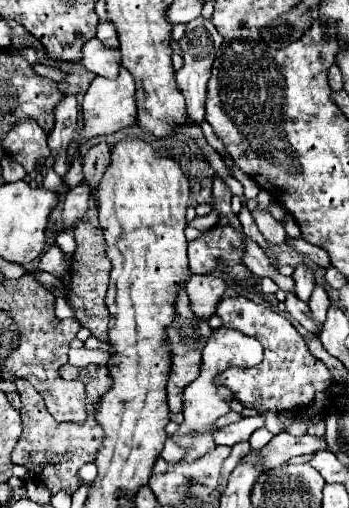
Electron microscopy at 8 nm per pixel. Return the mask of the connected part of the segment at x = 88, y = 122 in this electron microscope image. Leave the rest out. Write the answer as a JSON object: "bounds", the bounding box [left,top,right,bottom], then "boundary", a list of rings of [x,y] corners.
{"bounds":[69,66,137,162],"boundary":[[[121,66],[119,70],[119,76],[115,80],[111,78],[103,78],[103,76],[97,76],[87,94],[85,94],[85,100],[83,100],[83,130],[81,130],[81,138],[77,142],[71,142],[71,148],[69,148],[69,162],[73,160],[73,154],[77,152],[79,144],[85,140],[85,138],[91,138],[91,136],[105,136],[105,134],[111,134],[111,132],[117,132],[119,128],[125,128],[125,126],[131,126],[135,122],[135,116],[137,116],[137,108],[135,108],[135,82],[133,78],[129,78],[129,72],[127,68]]]}

